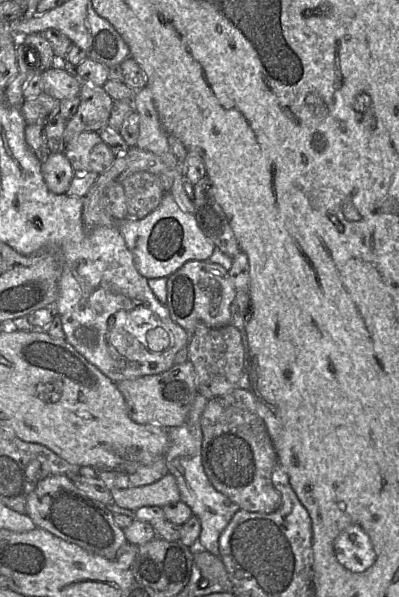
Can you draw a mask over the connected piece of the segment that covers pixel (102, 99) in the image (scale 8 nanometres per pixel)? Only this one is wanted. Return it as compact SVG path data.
M81 83L80 104L76 113L67 120L63 140L66 143L82 132L95 132L107 127L114 100L103 87Z

